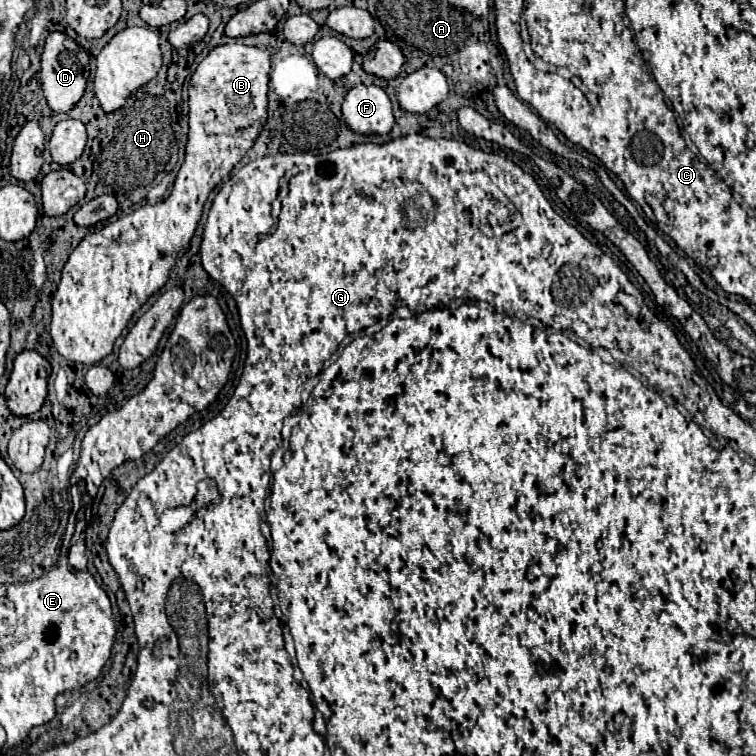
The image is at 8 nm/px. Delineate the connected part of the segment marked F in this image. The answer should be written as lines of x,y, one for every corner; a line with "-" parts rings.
360,83
352,87
342,103
342,115
352,131
364,135
386,135
394,125
390,97
378,85

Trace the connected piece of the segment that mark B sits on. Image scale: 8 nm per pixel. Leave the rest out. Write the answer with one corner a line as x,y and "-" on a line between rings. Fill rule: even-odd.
226,43
214,47
206,59
198,65
190,79
190,131
186,145
186,159
178,171
174,189
170,197
156,205
144,205
138,211
124,215
102,229
88,233
80,245
68,257
62,269
62,281
52,299
52,325
50,335
56,351
68,361
78,361
94,365
112,353
116,339
126,329
126,323
140,309
146,299
156,293
166,281
168,273
176,263
178,251
190,243
198,221
202,217
204,203
210,191
232,171
232,167
246,155
254,145
262,123
266,123
268,107
268,73
270,73
270,53
260,47
248,47
242,43

